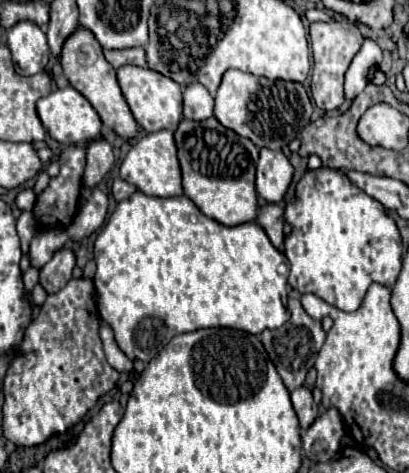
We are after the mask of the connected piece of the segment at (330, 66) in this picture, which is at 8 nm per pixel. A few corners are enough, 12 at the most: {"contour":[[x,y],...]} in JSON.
{"contour":[[350,21],[310,23],[312,97],[344,103],[344,73],[364,37]]}

